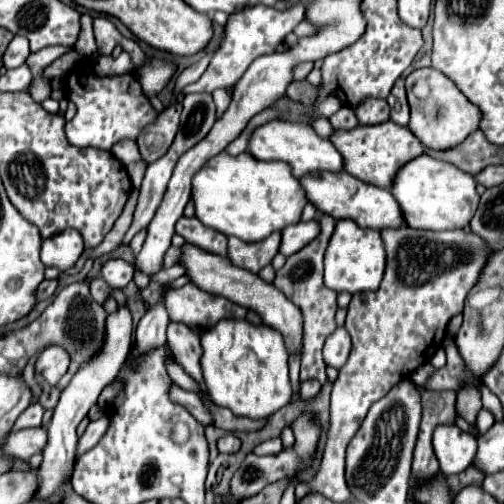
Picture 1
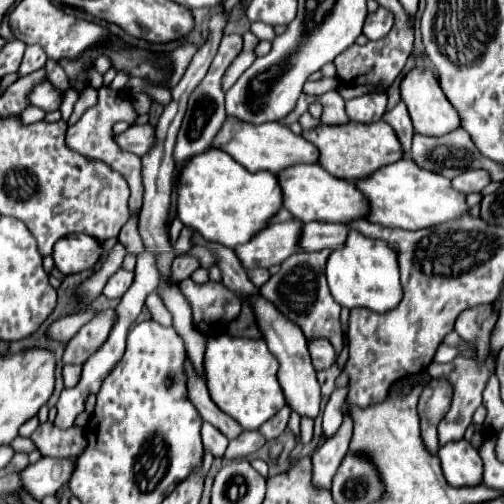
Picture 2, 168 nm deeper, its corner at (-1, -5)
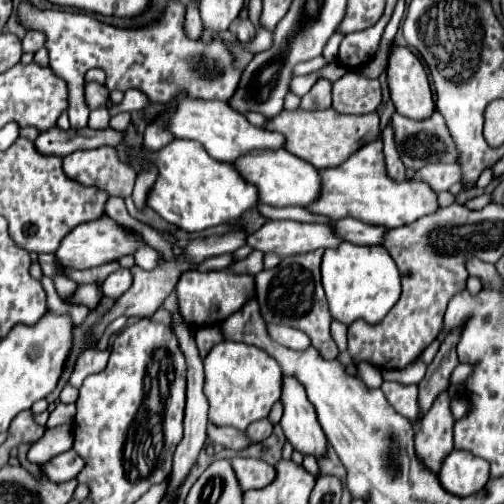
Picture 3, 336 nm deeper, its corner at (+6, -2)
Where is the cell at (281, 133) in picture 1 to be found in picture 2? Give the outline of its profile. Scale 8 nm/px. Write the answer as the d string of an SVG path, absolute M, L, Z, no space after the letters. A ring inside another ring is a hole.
M226 116L222 128L218 130L218 134L212 140L212 146L216 146L218 150L224 150L226 154L230 154L238 164L242 164L246 170L250 172L260 172L260 170L268 170L278 174L280 170L284 170L286 166L294 166L294 164L312 164L318 160L318 150L316 146L312 146L308 140L304 140L302 136L292 134L286 126L282 126L280 122L266 122L266 124L248 124L242 122L238 118Z

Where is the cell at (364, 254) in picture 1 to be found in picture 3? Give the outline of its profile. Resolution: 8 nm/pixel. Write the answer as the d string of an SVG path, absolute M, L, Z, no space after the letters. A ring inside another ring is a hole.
M343 241L335 249L325 249L321 281L329 301L331 317L345 325L351 325L359 317L369 323L379 323L401 295L399 271L383 245L363 247Z

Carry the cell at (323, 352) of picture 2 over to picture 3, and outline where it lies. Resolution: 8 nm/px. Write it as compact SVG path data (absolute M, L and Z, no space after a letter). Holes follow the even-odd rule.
M269 325L269 335L277 343L281 343L281 345L285 345L289 349L295 349L295 351L305 351L305 347L311 347L311 339L303 331L297 331L293 327Z

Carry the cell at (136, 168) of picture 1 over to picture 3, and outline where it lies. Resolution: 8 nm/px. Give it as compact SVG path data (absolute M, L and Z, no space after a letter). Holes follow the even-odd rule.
M107 145L69 153L63 159L63 169L71 179L83 185L97 185L109 195L129 197L133 191L135 171Z

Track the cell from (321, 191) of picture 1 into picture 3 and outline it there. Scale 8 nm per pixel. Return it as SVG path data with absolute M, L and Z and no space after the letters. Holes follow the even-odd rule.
M257 151L255 155L251 153L243 159L237 159L235 167L245 177L245 181L259 189L259 201L273 207L309 207L321 195L319 171L289 151Z

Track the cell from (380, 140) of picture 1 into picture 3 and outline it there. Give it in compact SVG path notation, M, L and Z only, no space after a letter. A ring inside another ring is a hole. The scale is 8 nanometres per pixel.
M283 109L281 115L271 119L267 129L285 135L285 139L287 139L285 149L289 153L305 159L307 163L311 163L317 169L339 167L345 159L349 159L349 155L353 155L353 151L359 151L365 143L377 141L381 137L377 113L341 115L333 109L325 109L325 111L303 111L303 109L285 111Z

